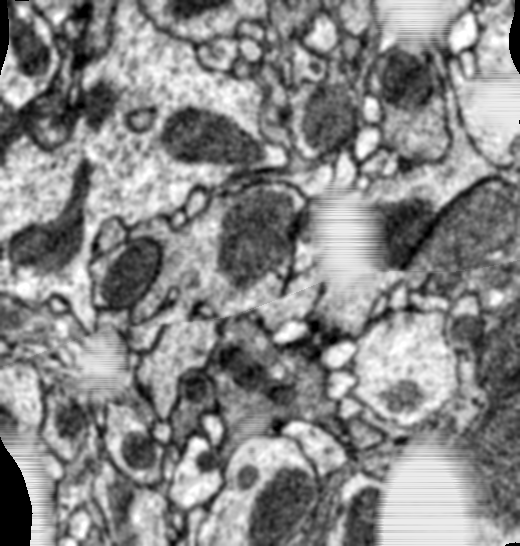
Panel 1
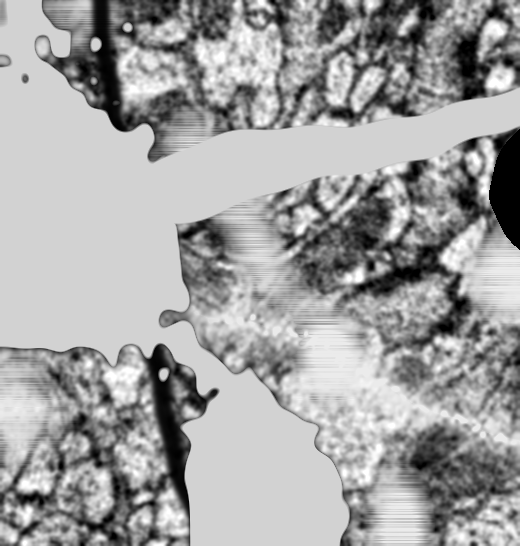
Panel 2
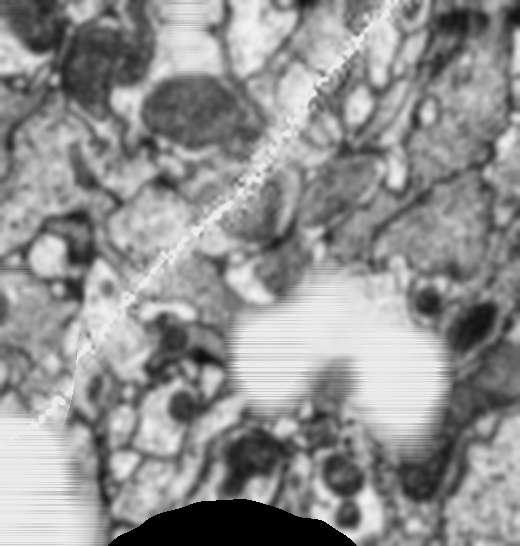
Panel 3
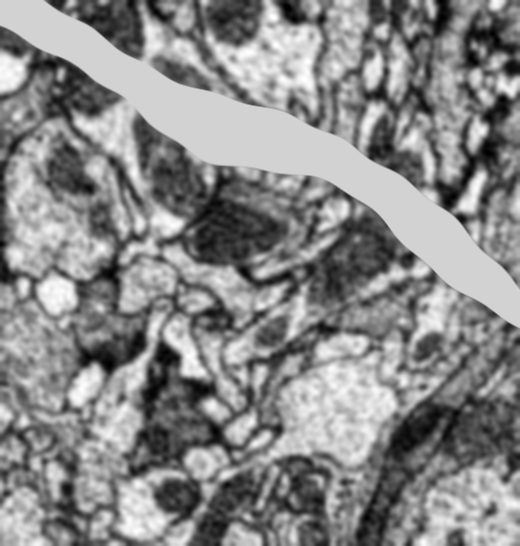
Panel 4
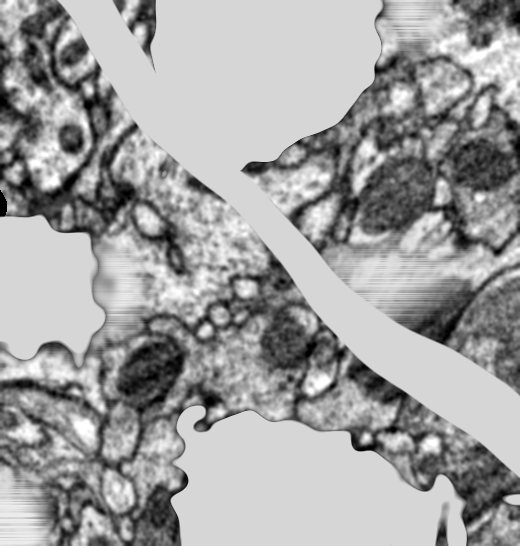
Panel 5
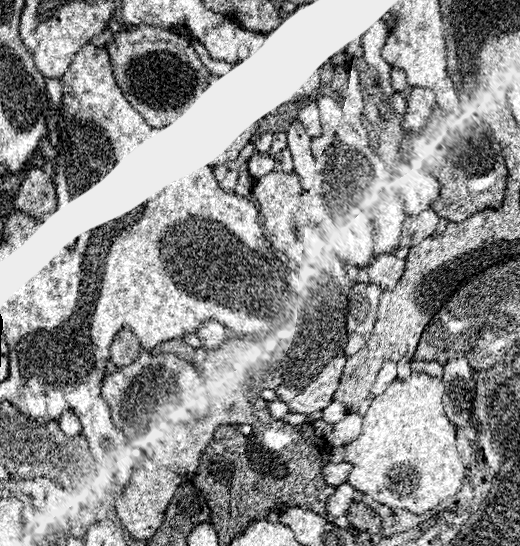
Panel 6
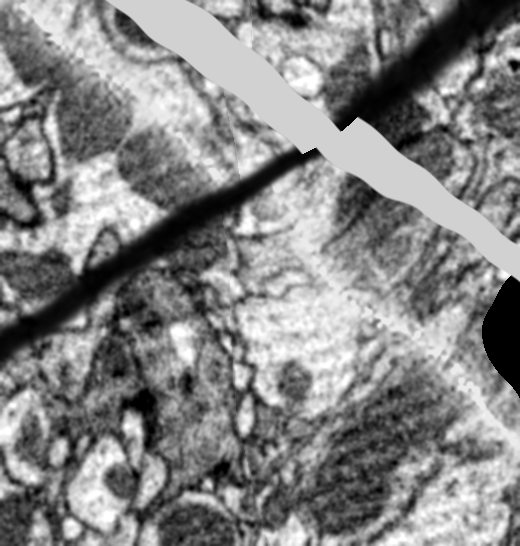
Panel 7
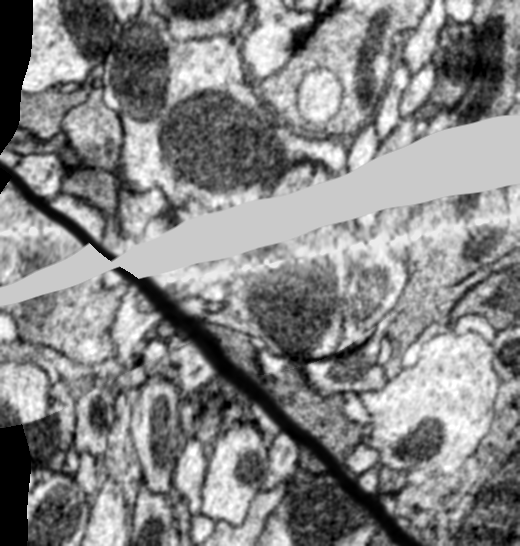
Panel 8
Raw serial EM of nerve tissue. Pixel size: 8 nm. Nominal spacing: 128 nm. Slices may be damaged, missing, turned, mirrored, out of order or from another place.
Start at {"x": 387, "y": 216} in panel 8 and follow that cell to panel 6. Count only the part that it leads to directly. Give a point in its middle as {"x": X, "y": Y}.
{"x": 418, "y": 229}

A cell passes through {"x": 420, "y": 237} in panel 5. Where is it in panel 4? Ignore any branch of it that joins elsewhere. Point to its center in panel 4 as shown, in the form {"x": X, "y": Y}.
{"x": 401, "y": 62}

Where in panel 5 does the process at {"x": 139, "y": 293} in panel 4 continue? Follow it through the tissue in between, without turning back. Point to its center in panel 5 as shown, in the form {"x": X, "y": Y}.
{"x": 138, "y": 373}

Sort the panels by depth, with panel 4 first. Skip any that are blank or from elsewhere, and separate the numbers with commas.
4, 2, 3, 8, 7, 6, 1, 5

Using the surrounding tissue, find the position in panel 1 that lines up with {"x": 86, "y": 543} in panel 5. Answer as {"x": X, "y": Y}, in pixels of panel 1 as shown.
{"x": 122, "y": 453}

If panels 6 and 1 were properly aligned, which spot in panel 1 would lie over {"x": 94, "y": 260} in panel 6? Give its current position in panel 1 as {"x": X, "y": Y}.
{"x": 87, "y": 157}

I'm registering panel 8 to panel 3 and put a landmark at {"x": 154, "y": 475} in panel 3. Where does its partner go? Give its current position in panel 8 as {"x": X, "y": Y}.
{"x": 229, "y": 533}

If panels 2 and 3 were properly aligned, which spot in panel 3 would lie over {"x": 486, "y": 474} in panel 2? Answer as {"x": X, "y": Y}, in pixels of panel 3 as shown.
{"x": 493, "y": 396}

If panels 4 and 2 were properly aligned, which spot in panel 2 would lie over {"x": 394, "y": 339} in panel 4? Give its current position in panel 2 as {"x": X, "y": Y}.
{"x": 375, "y": 342}

